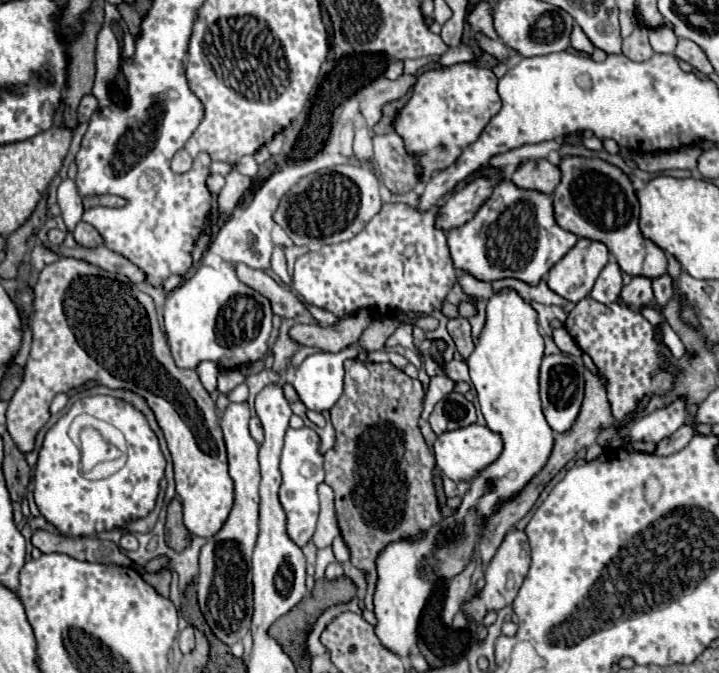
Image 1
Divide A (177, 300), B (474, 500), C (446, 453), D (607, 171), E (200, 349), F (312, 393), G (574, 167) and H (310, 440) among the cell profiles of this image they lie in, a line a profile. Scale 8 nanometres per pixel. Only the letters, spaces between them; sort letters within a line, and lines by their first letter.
A E
B
C
D G
F
H

